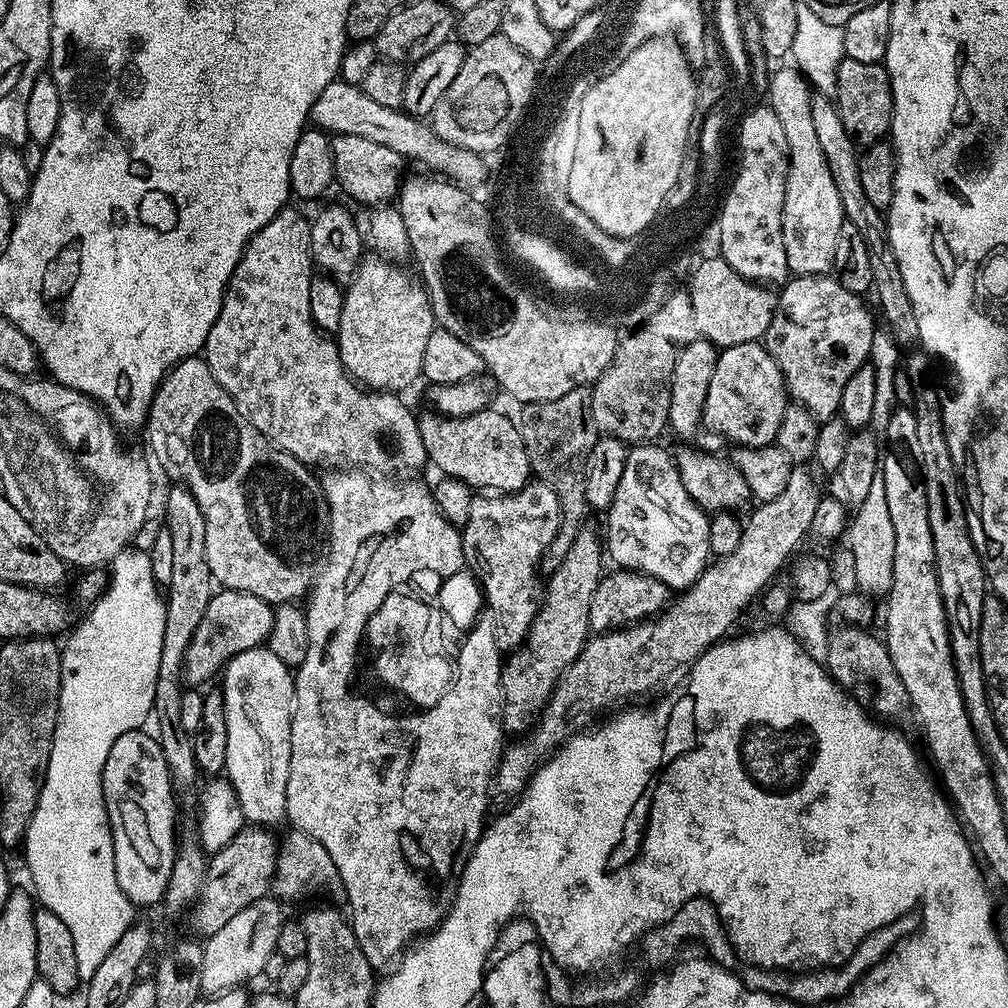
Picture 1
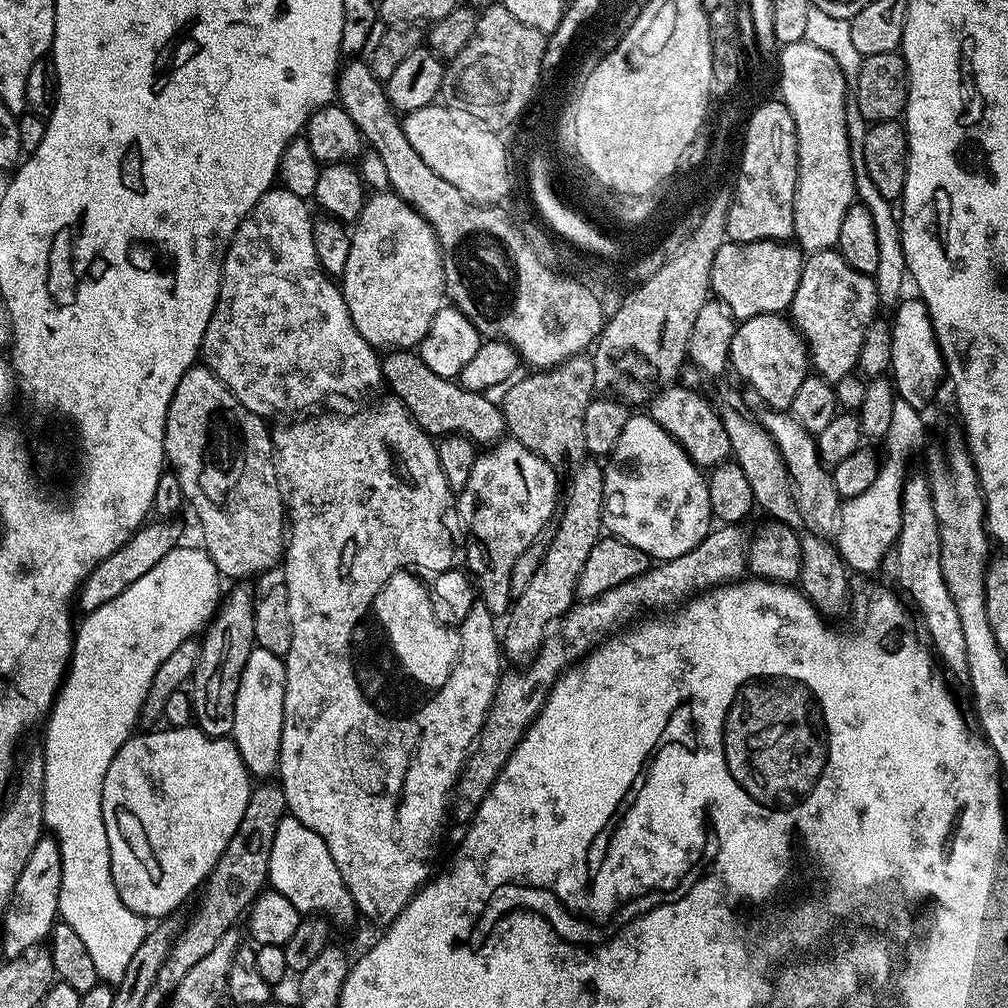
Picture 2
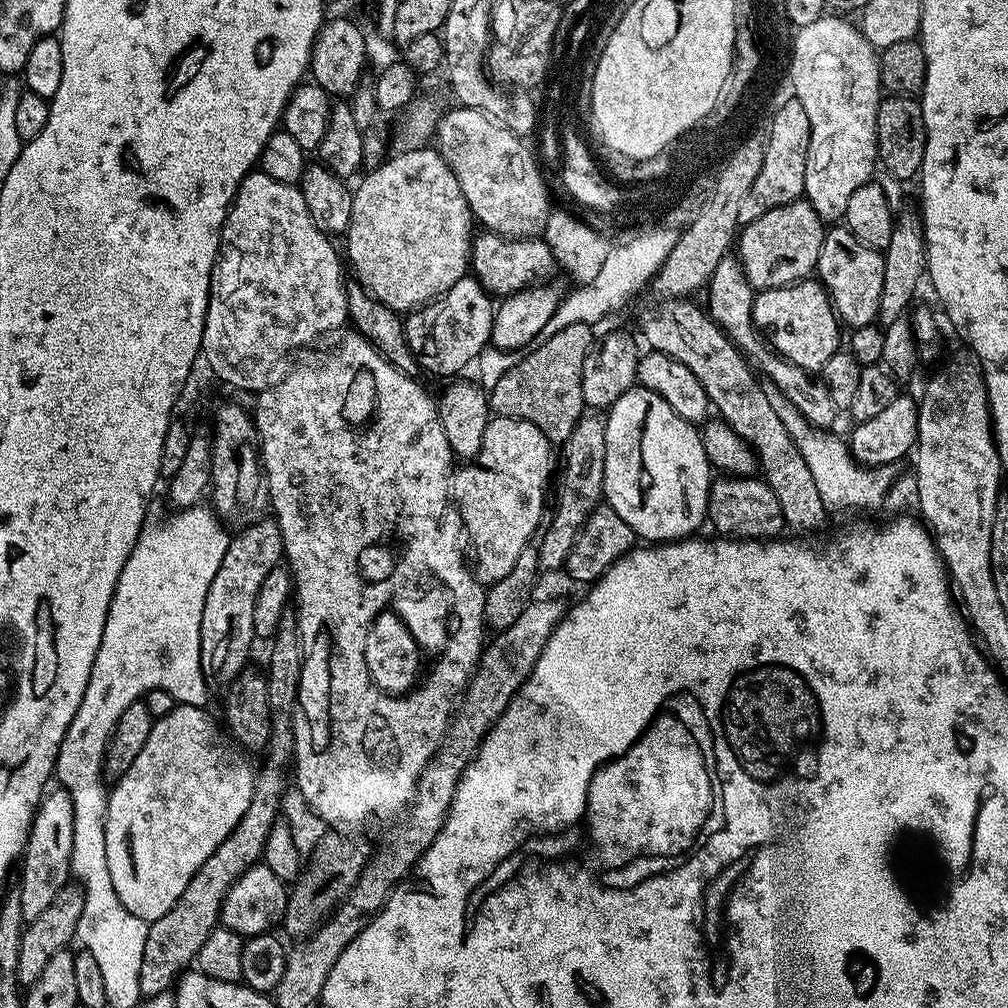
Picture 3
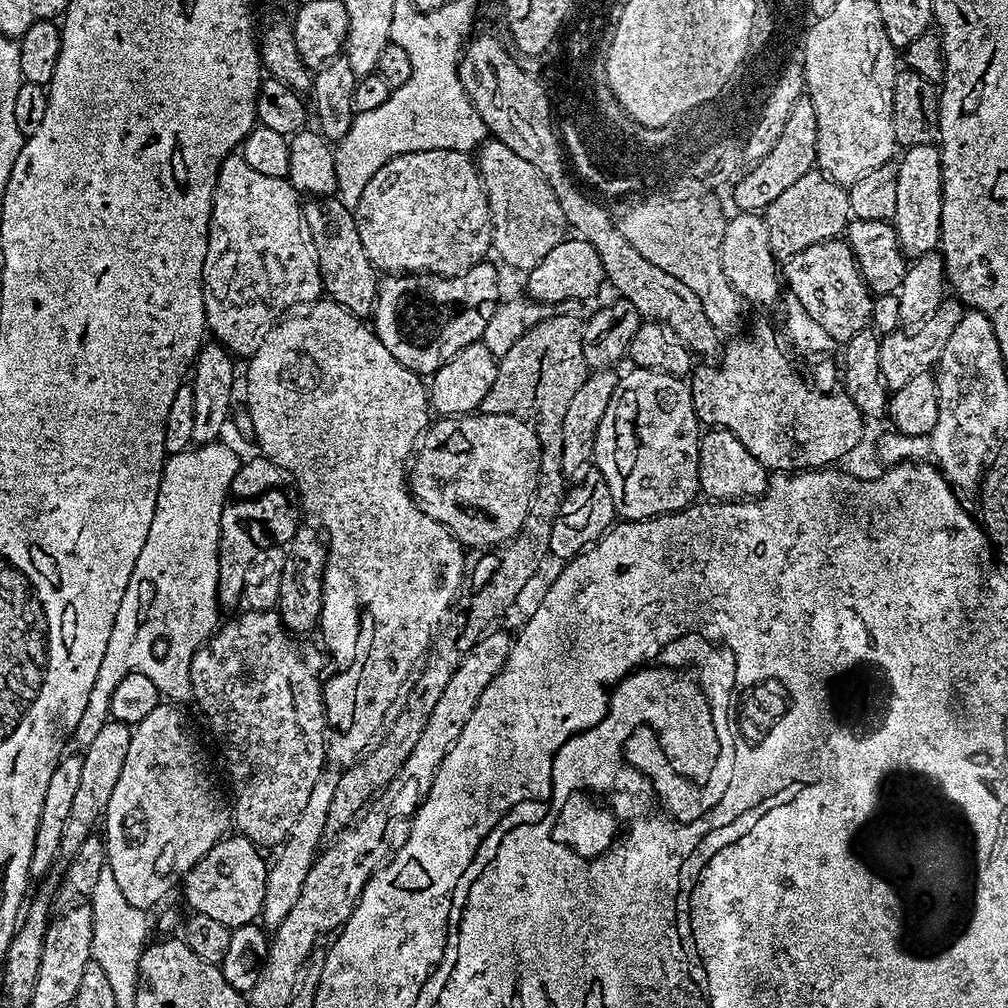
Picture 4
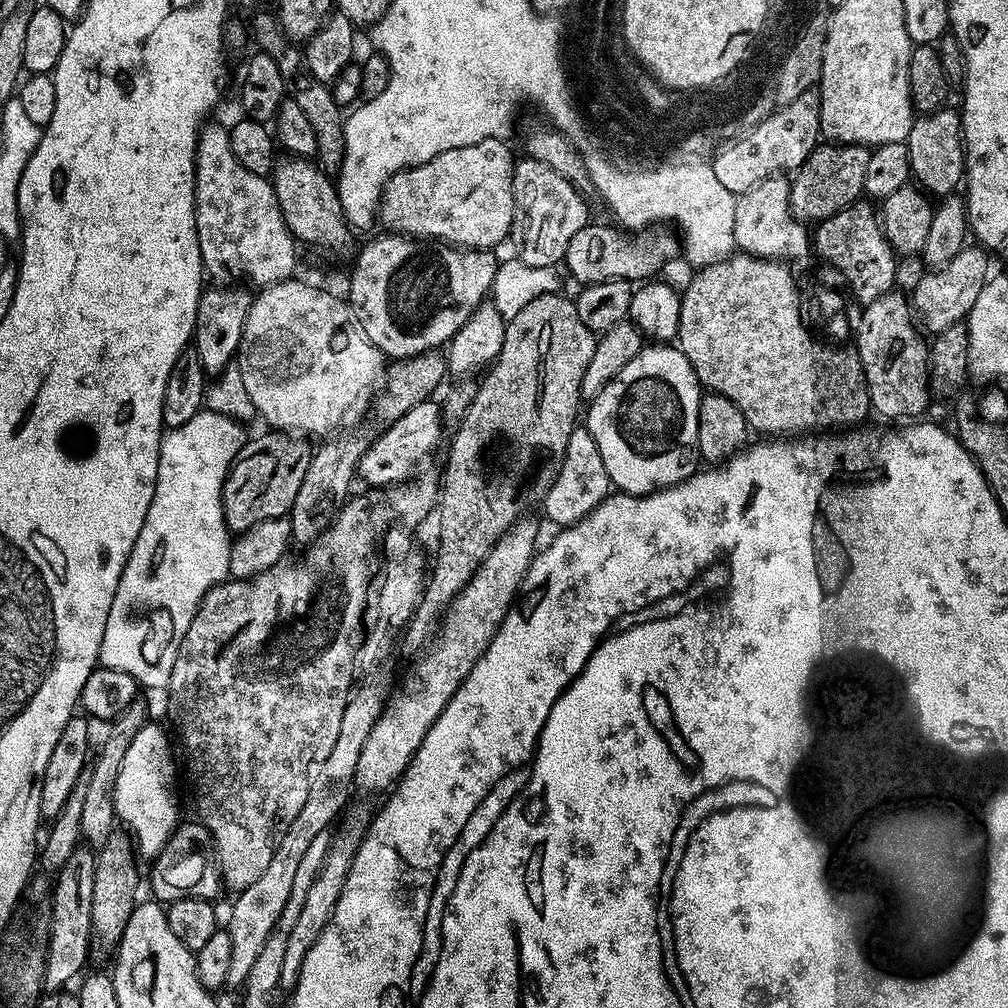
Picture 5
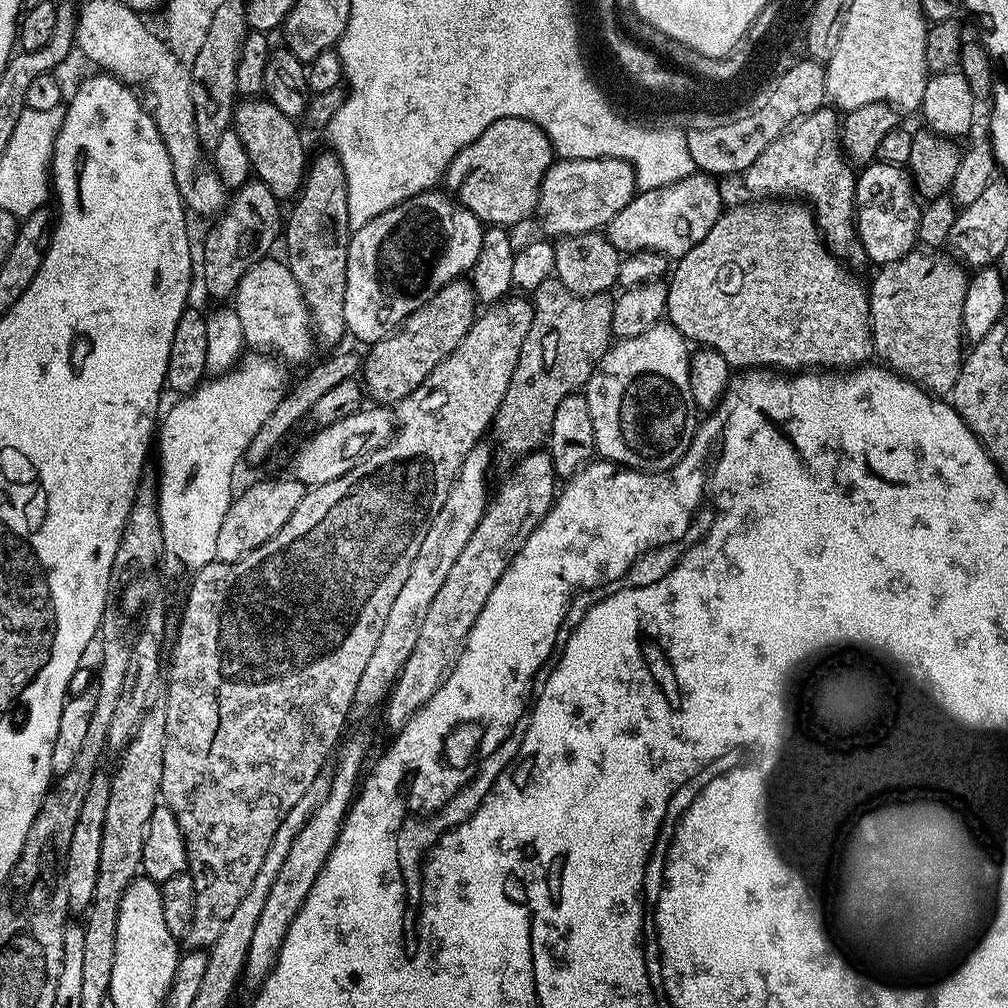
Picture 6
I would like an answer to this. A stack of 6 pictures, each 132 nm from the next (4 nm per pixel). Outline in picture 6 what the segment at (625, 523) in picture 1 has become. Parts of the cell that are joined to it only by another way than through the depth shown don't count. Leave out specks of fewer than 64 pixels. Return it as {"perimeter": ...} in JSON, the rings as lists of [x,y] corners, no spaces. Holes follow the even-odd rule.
{"perimeter":[[[667,322],[609,347],[582,392],[594,422],[596,451],[603,459],[641,472],[663,472],[683,458],[698,427],[698,409],[690,394],[689,355],[689,341]]]}

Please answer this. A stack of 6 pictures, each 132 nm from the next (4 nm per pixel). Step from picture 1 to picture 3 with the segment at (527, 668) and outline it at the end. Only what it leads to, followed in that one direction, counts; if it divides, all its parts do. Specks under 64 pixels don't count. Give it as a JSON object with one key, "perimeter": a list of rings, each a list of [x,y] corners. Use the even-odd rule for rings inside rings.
{"perimeter":[[[584,414],[572,425],[570,434],[562,442],[564,448],[564,465],[559,465],[560,481],[555,481],[556,513],[547,521],[548,529],[539,537],[538,564],[541,569],[563,569],[564,559],[568,557],[576,535],[586,518],[601,501],[604,490],[604,459],[606,458],[606,430],[605,417],[600,414]]]}

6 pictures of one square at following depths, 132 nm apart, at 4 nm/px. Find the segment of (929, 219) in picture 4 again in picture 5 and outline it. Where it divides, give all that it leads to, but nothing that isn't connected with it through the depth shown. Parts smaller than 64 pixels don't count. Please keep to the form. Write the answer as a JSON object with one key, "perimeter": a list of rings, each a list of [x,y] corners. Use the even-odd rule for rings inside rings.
{"perimeter":[[[945,106],[936,112],[917,115],[906,141],[912,176],[936,198],[953,195],[966,176],[962,116],[959,111],[951,112],[950,108]]]}

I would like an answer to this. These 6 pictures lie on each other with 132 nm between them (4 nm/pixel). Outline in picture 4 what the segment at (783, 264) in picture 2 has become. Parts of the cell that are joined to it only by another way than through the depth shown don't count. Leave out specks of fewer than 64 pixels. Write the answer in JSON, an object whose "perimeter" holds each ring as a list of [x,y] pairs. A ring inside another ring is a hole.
{"perimeter":[[[819,170],[802,174],[762,213],[764,224],[768,227],[768,237],[773,254],[778,258],[787,258],[814,246],[822,240],[833,240],[847,229],[852,216],[852,207],[845,185],[825,176]]]}

